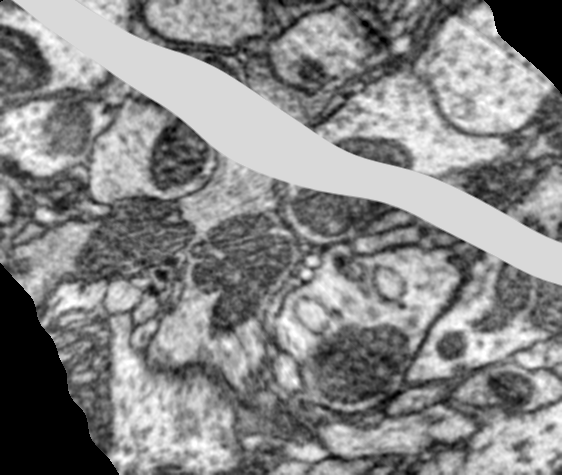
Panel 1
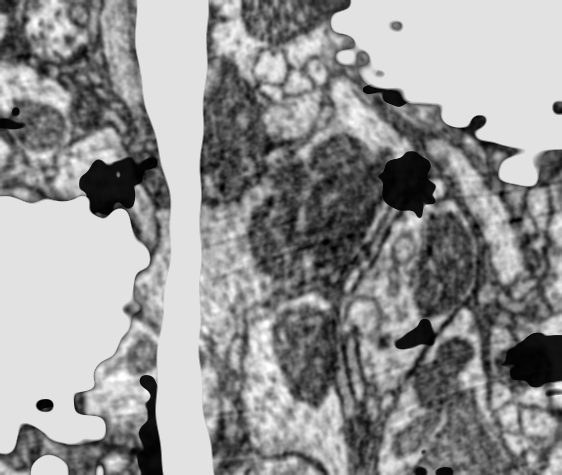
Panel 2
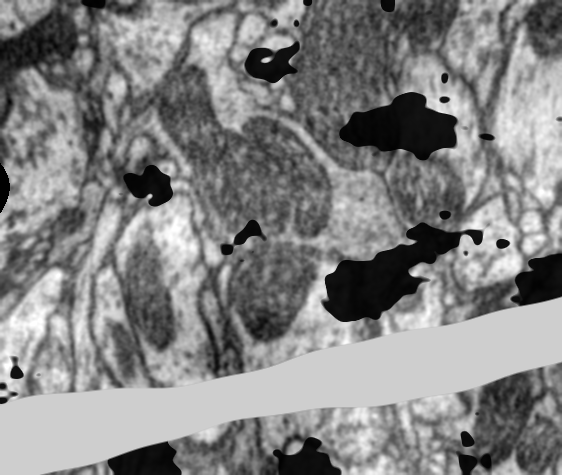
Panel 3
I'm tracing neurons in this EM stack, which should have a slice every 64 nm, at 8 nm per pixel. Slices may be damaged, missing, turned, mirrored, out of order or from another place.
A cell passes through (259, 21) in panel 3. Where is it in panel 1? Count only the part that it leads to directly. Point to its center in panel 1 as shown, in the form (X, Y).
(143, 335)

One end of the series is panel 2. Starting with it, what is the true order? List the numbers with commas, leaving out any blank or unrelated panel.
2, 1, 3

